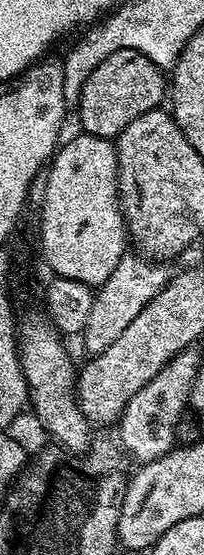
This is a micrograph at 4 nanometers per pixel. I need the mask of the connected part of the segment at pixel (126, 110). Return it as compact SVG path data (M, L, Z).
M119 50L106 56L106 60L102 60L102 64L98 64L94 72L90 72L78 99L79 129L99 138L115 140L126 128L126 124L131 124L138 120L138 116L157 109L163 103L160 102L163 98L166 98L165 71L155 66L146 56L142 56L142 52Z

